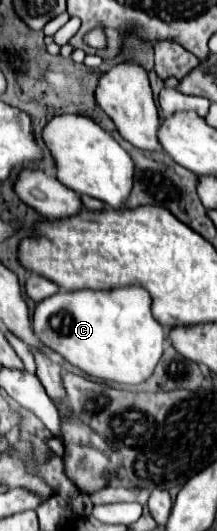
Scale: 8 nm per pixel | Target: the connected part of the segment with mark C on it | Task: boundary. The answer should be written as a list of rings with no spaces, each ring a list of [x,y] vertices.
[[[139,286],[111,288],[111,290],[75,290],[75,292],[57,292],[35,306],[33,312],[33,332],[43,344],[59,352],[69,364],[77,366],[81,372],[105,380],[139,384],[151,376],[161,354],[165,330],[151,314],[151,298]]]

